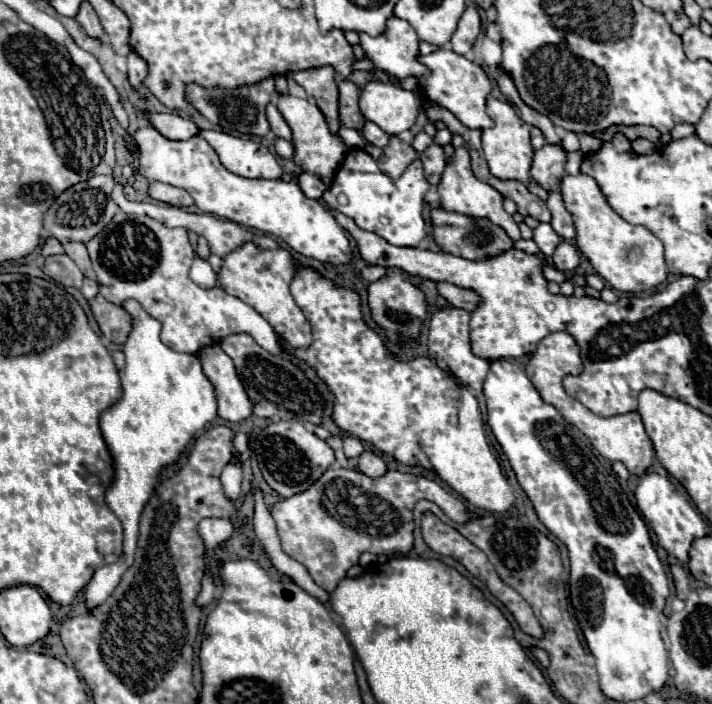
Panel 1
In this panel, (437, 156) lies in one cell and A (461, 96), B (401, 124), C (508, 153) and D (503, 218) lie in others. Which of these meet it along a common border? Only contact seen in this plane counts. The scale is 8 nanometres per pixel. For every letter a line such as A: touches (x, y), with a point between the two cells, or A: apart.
A: apart
B: apart
C: apart
D: touches (443, 172)

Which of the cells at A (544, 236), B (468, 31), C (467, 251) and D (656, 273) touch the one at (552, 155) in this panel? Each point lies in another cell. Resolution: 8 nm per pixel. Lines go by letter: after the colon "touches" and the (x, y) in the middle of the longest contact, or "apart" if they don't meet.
A: apart
B: apart
C: apart
D: touches (560, 182)

